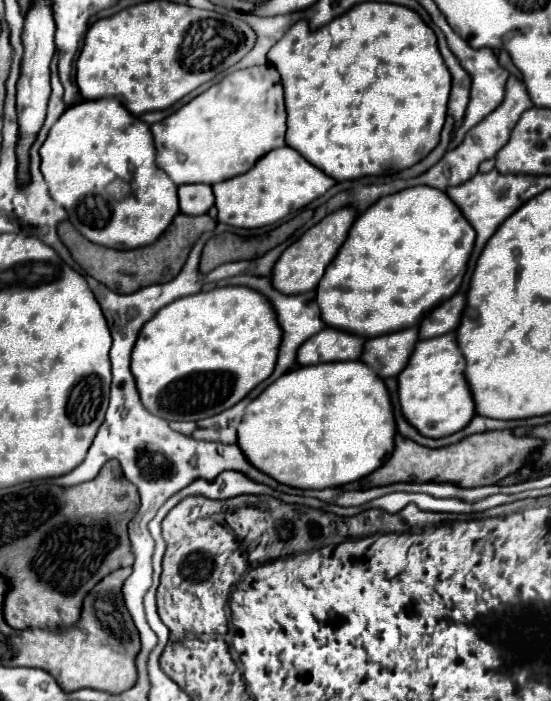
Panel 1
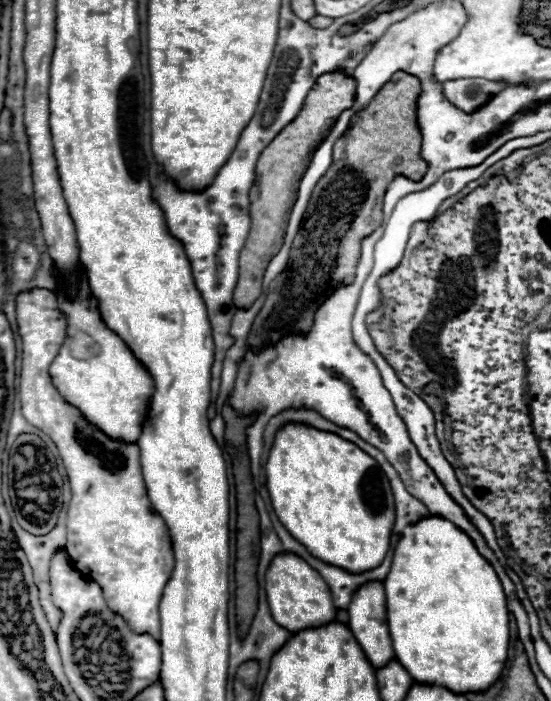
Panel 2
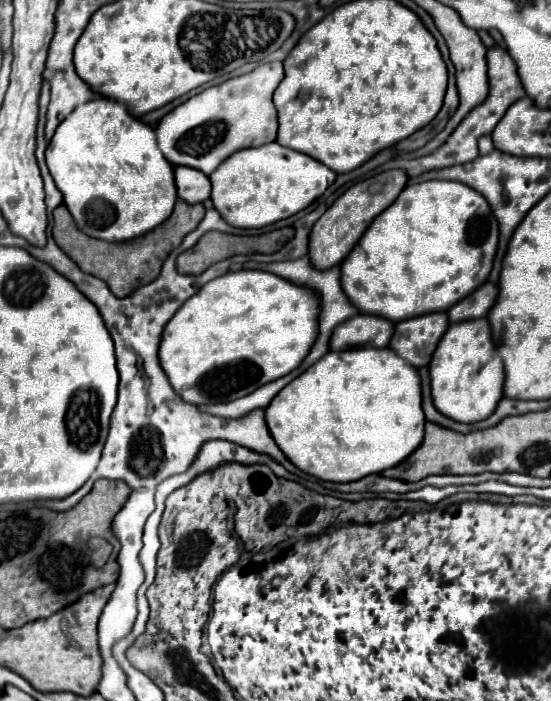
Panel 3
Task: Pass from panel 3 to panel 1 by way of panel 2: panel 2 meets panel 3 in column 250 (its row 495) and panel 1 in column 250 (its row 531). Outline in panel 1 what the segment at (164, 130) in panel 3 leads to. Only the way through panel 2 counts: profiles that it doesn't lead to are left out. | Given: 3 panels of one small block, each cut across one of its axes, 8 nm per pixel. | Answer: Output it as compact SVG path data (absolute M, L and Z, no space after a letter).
M272 64L236 70L192 98L178 112L152 124L150 130L158 150L158 164L174 184L216 184L228 180L248 172L270 148L286 144L282 78Z

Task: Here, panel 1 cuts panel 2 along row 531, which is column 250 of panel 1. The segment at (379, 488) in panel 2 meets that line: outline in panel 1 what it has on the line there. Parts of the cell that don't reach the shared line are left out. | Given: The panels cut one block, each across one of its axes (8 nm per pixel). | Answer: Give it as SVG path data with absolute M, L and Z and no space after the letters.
M222 286L222 288L214 288L210 292L198 292L186 298L178 298L176 302L164 306L152 320L148 320L136 340L136 346L132 350L132 374L136 378L136 386L142 398L142 404L156 416L166 418L166 420L202 420L208 416L214 416L216 412L224 412L228 408L232 408L234 404L238 404L250 390L254 390L260 382L264 382L276 368L276 348L280 348L280 324L276 324L276 312L272 312L272 304L268 304L268 300L264 300L264 296L260 296L260 292L252 292L252 288L244 288L244 286Z

